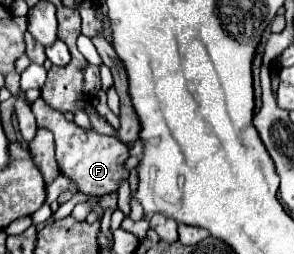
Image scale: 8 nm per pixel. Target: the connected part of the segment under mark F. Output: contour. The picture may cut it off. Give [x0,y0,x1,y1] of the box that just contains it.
[32,99,130,195]

